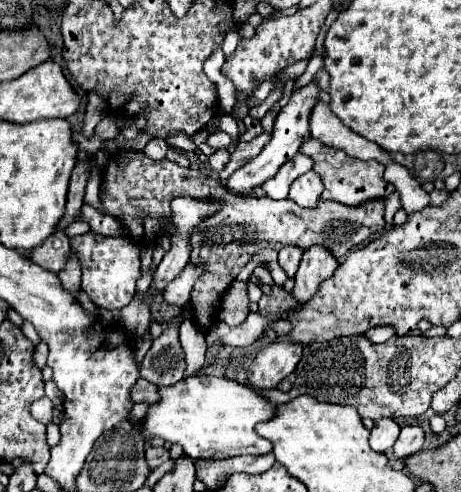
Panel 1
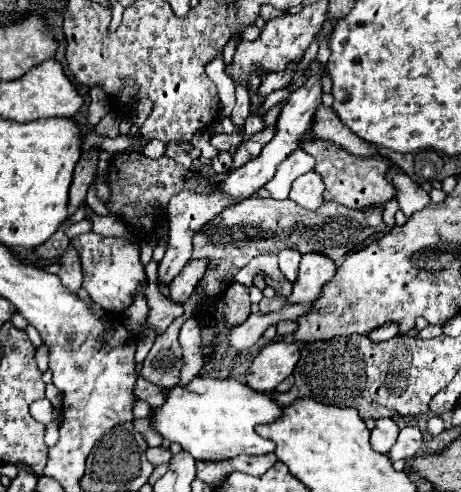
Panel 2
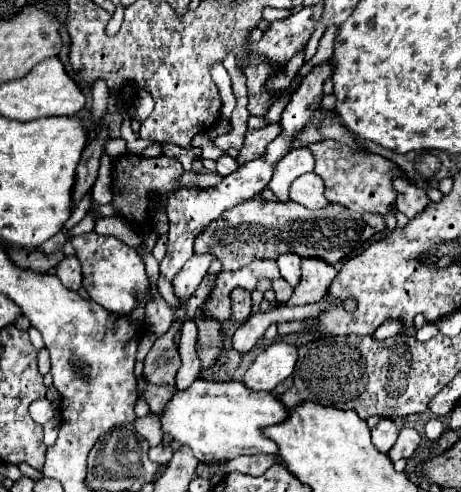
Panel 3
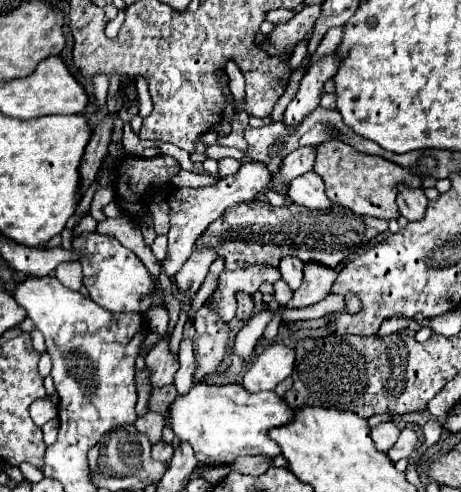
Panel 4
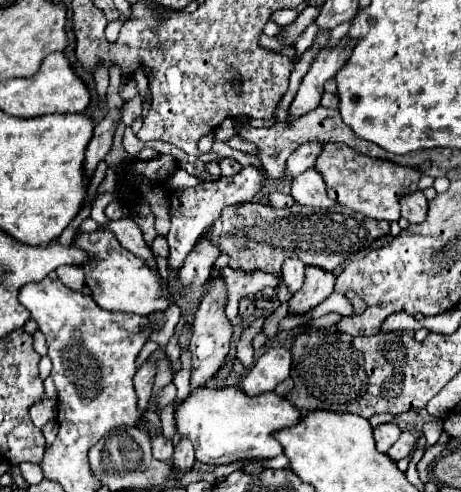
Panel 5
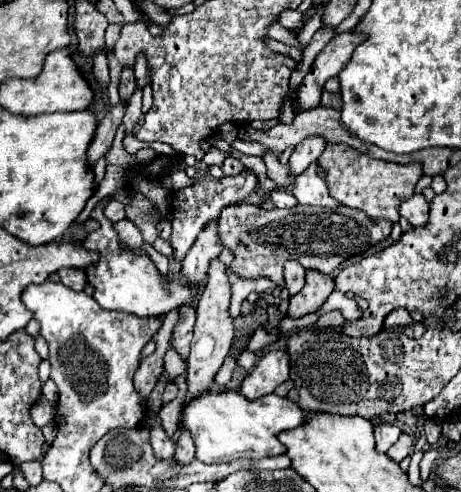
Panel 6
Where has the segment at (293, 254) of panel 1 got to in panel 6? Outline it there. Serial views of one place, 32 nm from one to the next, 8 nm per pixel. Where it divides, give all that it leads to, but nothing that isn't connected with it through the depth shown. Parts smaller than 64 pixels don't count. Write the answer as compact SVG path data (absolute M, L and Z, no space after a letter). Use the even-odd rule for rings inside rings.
M288 260L288 264L284 264L284 284L292 296L298 294L304 286L304 272L306 270L298 260Z

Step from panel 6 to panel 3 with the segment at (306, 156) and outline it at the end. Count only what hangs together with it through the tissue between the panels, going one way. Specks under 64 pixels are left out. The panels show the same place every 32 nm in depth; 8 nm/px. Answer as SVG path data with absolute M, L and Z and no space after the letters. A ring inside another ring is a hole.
M296 148L292 152L288 152L288 156L284 156L284 160L280 160L280 164L276 164L276 172L272 176L272 180L268 182L268 190L272 190L272 194L278 200L288 200L288 190L290 184L306 174L314 170L314 156L310 154L308 148Z

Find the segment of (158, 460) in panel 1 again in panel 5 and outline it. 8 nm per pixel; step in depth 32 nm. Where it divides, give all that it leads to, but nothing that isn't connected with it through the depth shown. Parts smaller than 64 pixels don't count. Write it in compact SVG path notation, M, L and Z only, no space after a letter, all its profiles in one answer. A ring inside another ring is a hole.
M162 434L152 440L152 454L154 454L156 460L170 460L172 452L174 452L172 442L168 442Z

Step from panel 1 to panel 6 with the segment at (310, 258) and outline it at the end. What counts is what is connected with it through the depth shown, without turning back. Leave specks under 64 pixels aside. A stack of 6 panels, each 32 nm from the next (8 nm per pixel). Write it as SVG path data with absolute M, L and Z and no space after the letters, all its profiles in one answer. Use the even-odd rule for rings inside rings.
M306 270L306 284L304 288L290 298L290 308L288 316L300 318L304 314L316 312L324 300L332 294L334 290L334 278L316 270Z

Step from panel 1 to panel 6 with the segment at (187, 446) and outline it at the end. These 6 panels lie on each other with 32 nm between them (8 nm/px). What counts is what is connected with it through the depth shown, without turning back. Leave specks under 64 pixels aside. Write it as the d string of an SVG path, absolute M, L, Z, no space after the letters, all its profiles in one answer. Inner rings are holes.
M238 390L200 392L200 396L194 396L180 410L180 430L190 432L196 446L196 458L204 464L222 464L238 458L266 458L284 454L286 448L276 440L276 434L296 428L304 420L306 412L292 404L288 398L268 394L260 400L248 400L240 396Z

